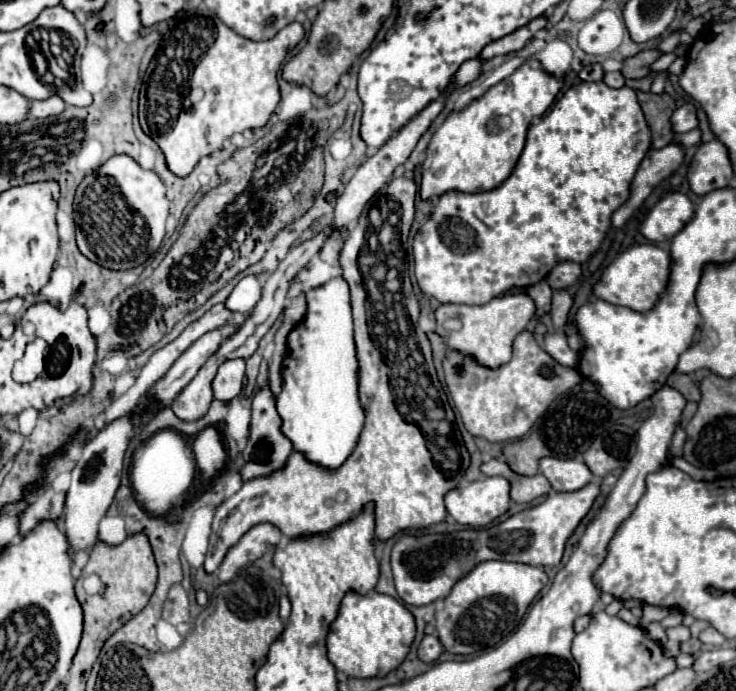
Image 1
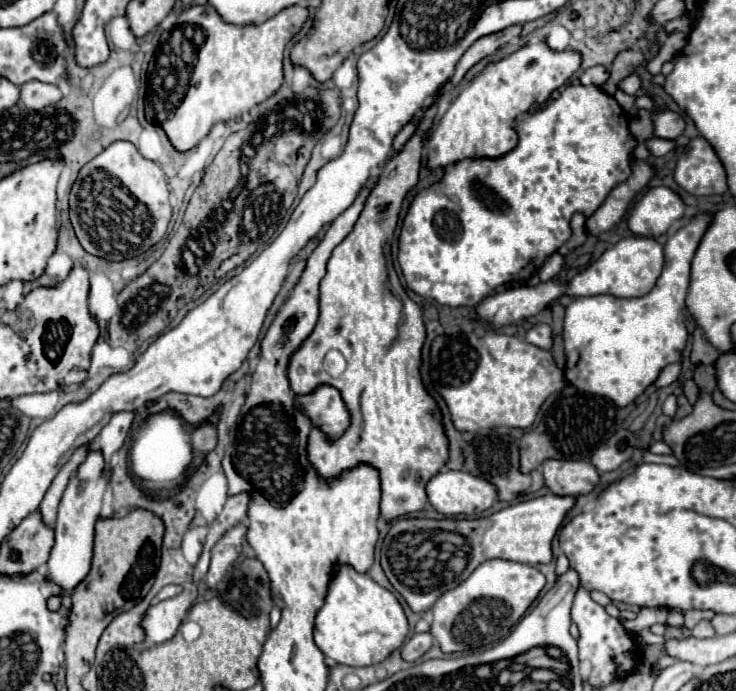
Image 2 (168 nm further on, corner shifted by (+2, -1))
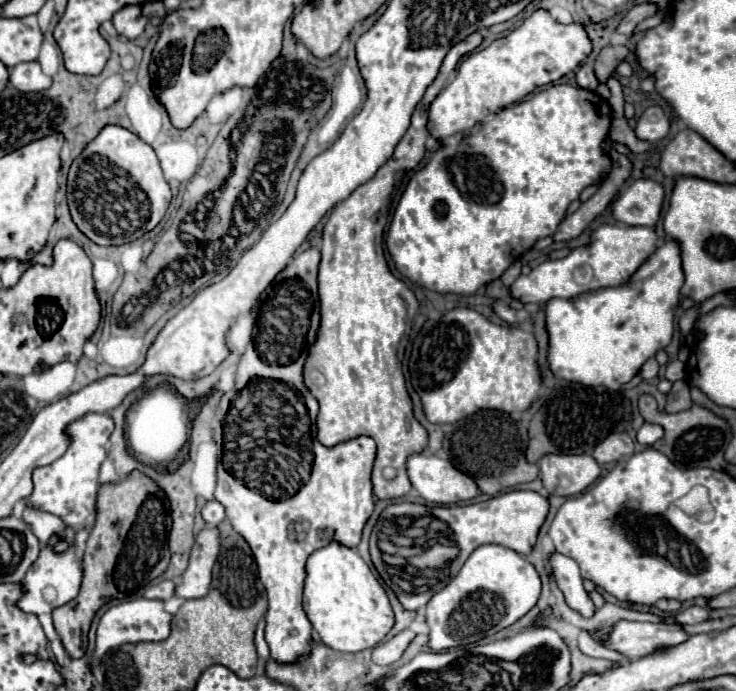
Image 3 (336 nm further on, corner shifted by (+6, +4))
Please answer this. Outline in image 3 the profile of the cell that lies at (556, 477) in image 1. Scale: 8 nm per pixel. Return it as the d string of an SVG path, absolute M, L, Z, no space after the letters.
M544 455L538 465L550 495L582 493L600 477L600 465L590 455Z

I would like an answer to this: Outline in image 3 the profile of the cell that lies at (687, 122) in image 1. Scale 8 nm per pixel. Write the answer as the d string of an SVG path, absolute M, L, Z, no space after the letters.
M658 105L648 107L636 125L636 135L640 139L652 141L652 143L664 139L668 135L668 131L670 131L670 119Z

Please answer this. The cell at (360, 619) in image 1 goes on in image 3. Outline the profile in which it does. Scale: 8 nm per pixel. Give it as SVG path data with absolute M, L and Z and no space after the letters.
M332 541L308 557L306 573L304 611L324 645L344 653L358 653L384 641L394 627L394 611L384 587L356 549Z

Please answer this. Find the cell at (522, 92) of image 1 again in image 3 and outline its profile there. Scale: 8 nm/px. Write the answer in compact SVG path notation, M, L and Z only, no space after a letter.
M534 11L518 29L508 33L506 37L494 41L490 47L470 53L462 59L454 81L434 99L430 105L430 119L428 119L428 131L434 139L446 139L452 135L466 135L472 127L480 125L488 113L498 113L500 109L522 101L526 95L536 91L538 87L544 87L548 83L558 81L568 71L572 71L576 65L580 65L592 51L590 39L582 25L558 25L546 11Z

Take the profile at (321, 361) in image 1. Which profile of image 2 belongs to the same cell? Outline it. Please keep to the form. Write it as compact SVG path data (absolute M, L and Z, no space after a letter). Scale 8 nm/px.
M320 386L316 394L308 398L298 396L300 410L312 418L314 426L320 426L330 438L338 438L348 428L348 410L340 398L340 392L332 386Z

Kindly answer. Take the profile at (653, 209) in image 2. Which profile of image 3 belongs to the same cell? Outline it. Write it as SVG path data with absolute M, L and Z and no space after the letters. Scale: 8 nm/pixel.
M638 179L622 189L612 205L612 213L618 221L626 225L654 227L660 219L664 203L662 185L650 179Z

